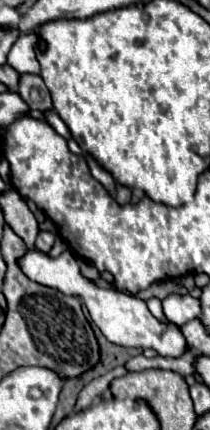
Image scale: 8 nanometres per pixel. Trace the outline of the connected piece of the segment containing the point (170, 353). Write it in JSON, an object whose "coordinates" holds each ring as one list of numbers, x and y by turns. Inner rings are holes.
{"coordinates":[[27,249,25,255,21,255,17,259,17,265,19,265,19,269,23,271,23,275,27,279,31,279,31,281,35,281,39,285,57,289,57,291,61,291,65,295,79,297,83,301,83,305,87,307,93,323,101,329,101,333,111,343,121,345,121,347,141,347,141,349,151,347,163,357,179,357,183,353,185,339,183,339,179,327,175,327,173,323,157,321,149,313,145,301,129,297,129,295,125,295,121,291,115,291,115,289,103,289,103,287,95,285,91,279,87,279,81,273,75,253,63,251,59,257,49,257,47,253,43,253,39,249]]}

